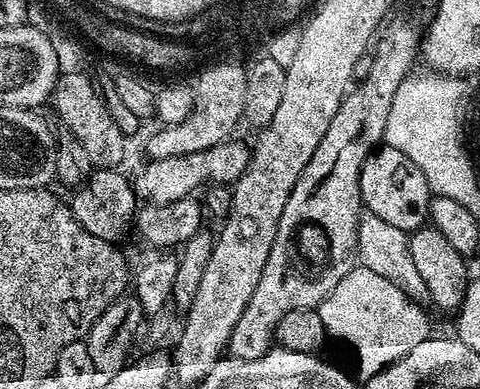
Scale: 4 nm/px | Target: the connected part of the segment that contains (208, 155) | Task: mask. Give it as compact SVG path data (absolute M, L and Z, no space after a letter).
M226 139L222 144L212 146L211 149L200 150L199 153L188 154L187 156L150 160L144 163L146 165L139 170L138 177L133 177L132 187L143 201L151 204L167 204L193 197L194 191L201 184L210 184L213 180L218 184L233 186L246 173L251 154L251 149L247 145L245 148L236 139Z

